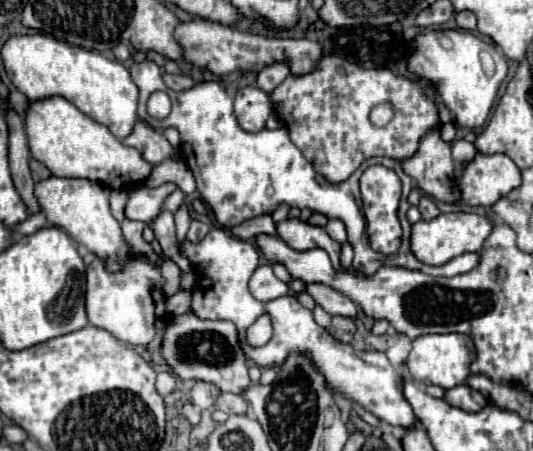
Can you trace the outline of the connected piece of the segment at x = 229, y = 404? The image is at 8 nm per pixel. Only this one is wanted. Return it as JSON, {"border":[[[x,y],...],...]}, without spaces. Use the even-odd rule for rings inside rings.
{"border":[[[221,392],[219,398],[215,400],[215,408],[223,410],[227,414],[245,414],[249,410],[247,402],[241,396],[231,394],[231,392]]]}

